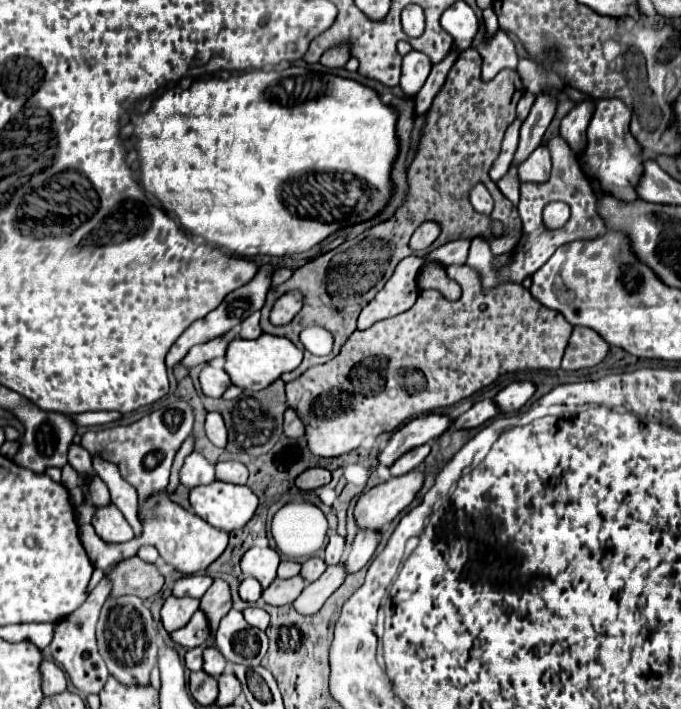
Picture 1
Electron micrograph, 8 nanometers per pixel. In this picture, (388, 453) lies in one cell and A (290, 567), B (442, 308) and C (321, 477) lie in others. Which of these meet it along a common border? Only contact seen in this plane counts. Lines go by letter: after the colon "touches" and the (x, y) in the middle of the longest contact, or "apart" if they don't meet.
A: apart
B: touches (417, 417)
C: apart

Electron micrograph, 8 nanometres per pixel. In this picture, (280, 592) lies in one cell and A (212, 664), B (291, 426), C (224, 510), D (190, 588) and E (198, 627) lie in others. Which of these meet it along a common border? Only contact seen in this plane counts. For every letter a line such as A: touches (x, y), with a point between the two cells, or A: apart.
A: apart
B: apart
C: apart
D: apart
E: apart

